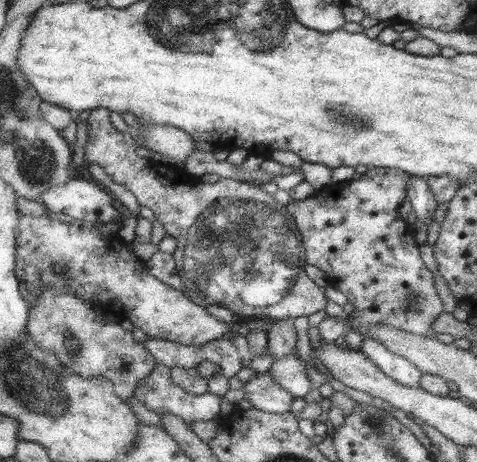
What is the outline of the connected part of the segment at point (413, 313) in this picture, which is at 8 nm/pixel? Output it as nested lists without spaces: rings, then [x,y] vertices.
[[[368,167],[359,170],[357,177],[346,184],[330,184],[310,198],[287,205],[287,211],[297,223],[306,249],[306,262],[320,268],[328,285],[338,288],[355,306],[347,317],[351,330],[358,330],[376,323],[394,326],[400,330],[426,337],[437,337],[432,323],[443,313],[444,304],[436,291],[434,275],[420,257],[419,245],[415,242],[414,229],[404,220],[398,210],[407,200],[406,184],[409,174],[400,169]]]

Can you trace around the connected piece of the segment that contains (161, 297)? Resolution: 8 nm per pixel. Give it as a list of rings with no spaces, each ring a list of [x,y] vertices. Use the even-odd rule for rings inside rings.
[[[22,215],[18,218],[18,232],[17,232],[17,273],[18,278],[22,279],[22,294],[29,306],[36,306],[36,298],[40,296],[40,290],[44,286],[56,288],[60,292],[70,292],[78,298],[84,298],[86,303],[90,303],[92,298],[97,298],[100,301],[100,294],[104,296],[104,306],[106,306],[106,296],[108,292],[112,294],[112,304],[116,306],[116,312],[122,314],[123,318],[130,320],[133,326],[140,328],[148,337],[160,338],[170,342],[182,345],[202,345],[206,342],[214,341],[216,339],[224,338],[224,334],[232,332],[239,327],[242,322],[250,329],[262,329],[268,331],[272,329],[271,320],[263,321],[247,321],[236,319],[234,322],[223,322],[217,320],[210,315],[206,308],[194,303],[188,296],[168,283],[158,280],[154,275],[148,272],[146,262],[141,261],[134,252],[128,249],[130,244],[124,242],[117,234],[110,236],[103,236],[98,229],[99,225],[96,221],[86,221],[84,219],[72,219],[68,223],[59,221],[56,217],[51,218],[49,215],[30,217]],[[58,264],[62,266],[66,273],[54,272],[52,266]]]

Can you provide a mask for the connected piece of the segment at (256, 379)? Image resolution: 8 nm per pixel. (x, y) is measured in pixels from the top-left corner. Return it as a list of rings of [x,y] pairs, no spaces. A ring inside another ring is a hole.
[[[268,372],[257,373],[242,387],[246,392],[245,399],[249,400],[254,408],[269,413],[289,412],[292,401],[296,399],[273,380]]]

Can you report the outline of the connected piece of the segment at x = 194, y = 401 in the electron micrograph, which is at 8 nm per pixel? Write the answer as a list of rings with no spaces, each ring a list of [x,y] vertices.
[[[157,363],[156,368],[150,372],[150,376],[146,376],[144,380],[140,380],[136,386],[136,390],[133,394],[144,406],[148,407],[152,412],[156,414],[162,414],[162,412],[168,412],[170,414],[176,414],[180,416],[186,422],[187,425],[194,424],[194,422],[206,422],[219,416],[220,402],[222,402],[221,396],[216,396],[210,392],[206,392],[201,395],[193,395],[186,392],[180,386],[176,386],[172,382],[172,370],[170,367],[162,363]]]

